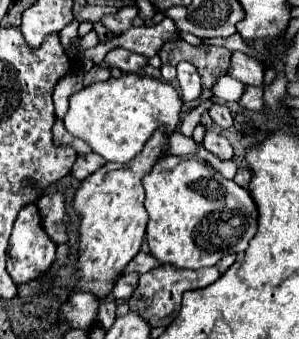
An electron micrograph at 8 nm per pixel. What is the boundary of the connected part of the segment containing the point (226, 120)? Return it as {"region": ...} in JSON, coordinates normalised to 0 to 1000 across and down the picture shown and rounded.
{"region":[[[712,307],[699,319],[699,342],[712,348],[712,360],[739,378],[773,378],[779,372],[779,342],[773,342],[773,324],[753,313],[753,307]]]}

